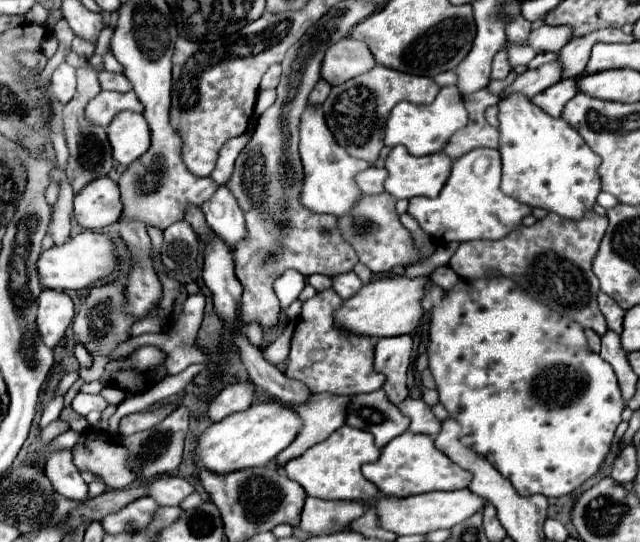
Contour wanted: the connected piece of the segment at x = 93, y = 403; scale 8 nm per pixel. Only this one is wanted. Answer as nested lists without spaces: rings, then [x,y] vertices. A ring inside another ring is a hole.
[[[78,393],[72,401],[72,409],[80,415],[88,415],[94,409],[106,409],[106,401],[100,395],[88,395],[88,393]]]

